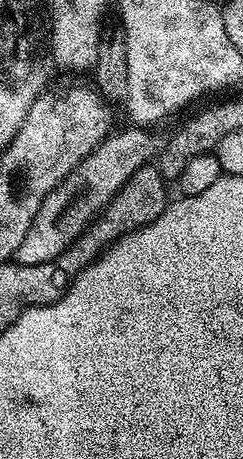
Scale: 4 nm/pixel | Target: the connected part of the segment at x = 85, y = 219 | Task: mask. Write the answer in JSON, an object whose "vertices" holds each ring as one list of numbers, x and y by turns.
{"vertices":[[125,125,122,131,114,130,55,190,47,193,43,205,39,205,39,213,35,213,35,221,31,221,31,229,27,229,27,237,23,237,23,245,19,245,16,262,43,265,43,261,55,261,55,257,63,254,88,229,90,223,104,212,105,206,121,192,127,181,131,181,135,172,150,166,158,158,163,139,149,131,152,130,141,125]]}

